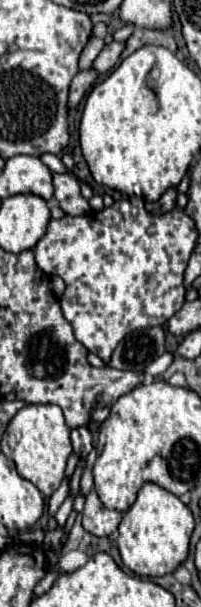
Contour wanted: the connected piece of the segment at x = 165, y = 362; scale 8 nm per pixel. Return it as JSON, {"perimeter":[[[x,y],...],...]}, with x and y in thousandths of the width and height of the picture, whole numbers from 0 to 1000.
{"perimeter":[[[816,582],[806,588],[786,588],[756,601],[736,601],[736,605],[716,608],[716,618],[756,618],[756,621],[776,621],[776,618],[816,614],[826,605],[836,605],[846,598],[856,598],[856,585],[846,585],[846,582]]]}

